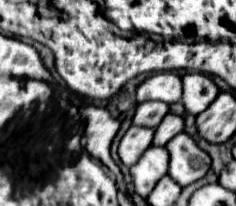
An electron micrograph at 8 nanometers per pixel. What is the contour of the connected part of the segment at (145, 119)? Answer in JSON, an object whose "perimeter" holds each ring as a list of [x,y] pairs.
{"perimeter":[[[140,102],[136,106],[132,124],[156,128],[166,114],[168,114],[168,104],[164,104],[164,102]]]}

